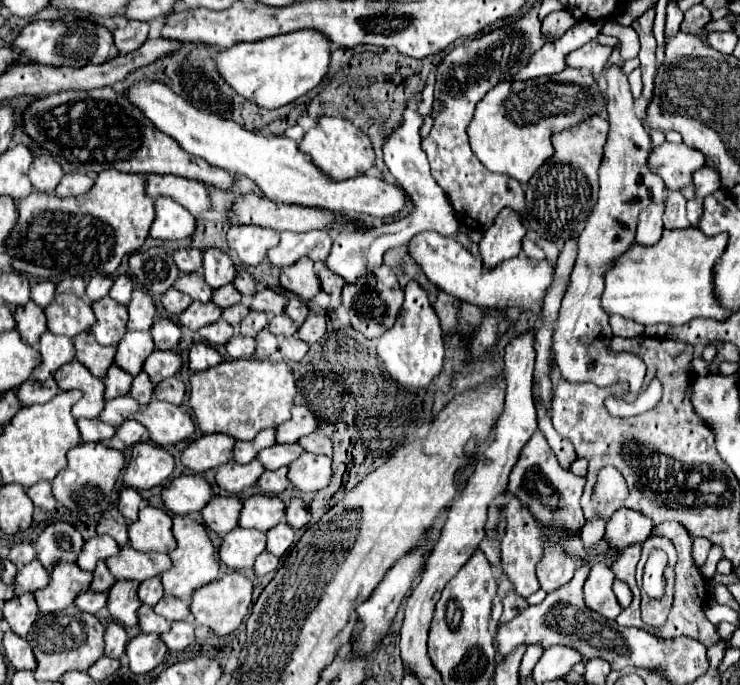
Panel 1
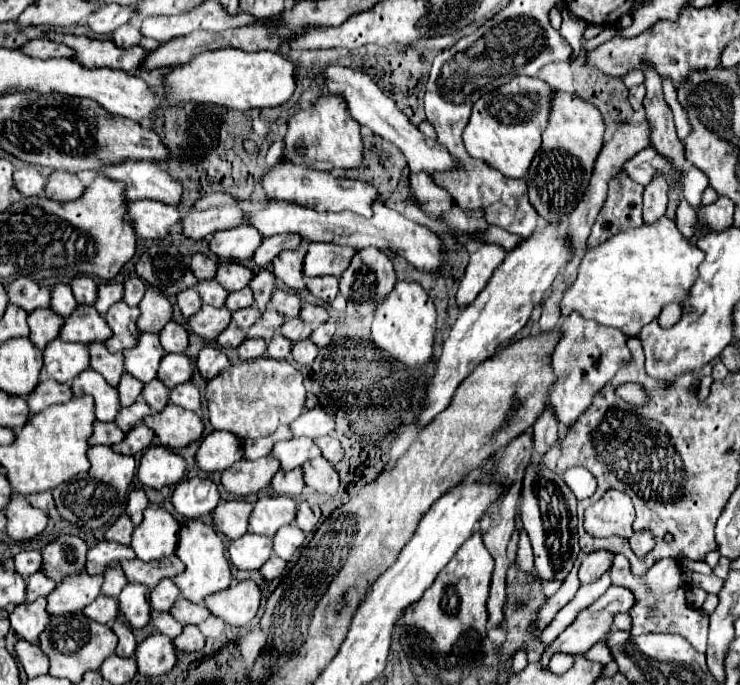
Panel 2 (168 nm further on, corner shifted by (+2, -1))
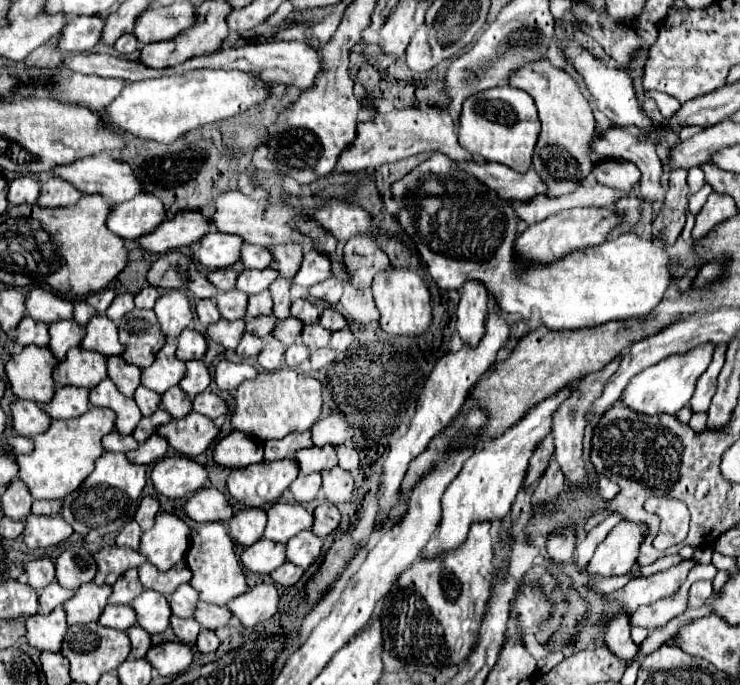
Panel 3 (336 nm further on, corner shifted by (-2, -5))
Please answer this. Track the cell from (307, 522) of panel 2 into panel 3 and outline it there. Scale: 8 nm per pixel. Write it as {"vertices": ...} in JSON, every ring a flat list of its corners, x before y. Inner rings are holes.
{"vertices":[[322,503,316,507,314,511,314,525,312,525,312,531,318,535,318,537,328,537,334,529,338,529,340,525,340,511,336,505,332,503]]}

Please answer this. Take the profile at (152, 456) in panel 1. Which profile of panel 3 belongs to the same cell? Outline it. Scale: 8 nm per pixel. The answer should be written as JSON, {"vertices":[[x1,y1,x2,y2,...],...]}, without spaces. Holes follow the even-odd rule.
{"vertices":[[182,455,164,457,152,469,154,487,170,499,182,499,188,493,196,493,198,489,204,487,206,479,206,467]]}

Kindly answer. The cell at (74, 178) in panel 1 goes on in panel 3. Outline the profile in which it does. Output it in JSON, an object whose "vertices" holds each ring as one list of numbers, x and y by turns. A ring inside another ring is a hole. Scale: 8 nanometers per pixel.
{"vertices":[[50,177,48,181,42,183,36,205,38,207,66,207,66,205,74,205,80,197,82,193,78,193,78,189,74,189,70,183]]}

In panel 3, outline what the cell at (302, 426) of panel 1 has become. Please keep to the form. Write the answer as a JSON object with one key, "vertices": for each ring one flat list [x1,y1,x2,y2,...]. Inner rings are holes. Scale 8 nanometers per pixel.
{"vertices":[[338,415,324,417,312,427,312,441,316,447,342,445,354,437,354,429]]}

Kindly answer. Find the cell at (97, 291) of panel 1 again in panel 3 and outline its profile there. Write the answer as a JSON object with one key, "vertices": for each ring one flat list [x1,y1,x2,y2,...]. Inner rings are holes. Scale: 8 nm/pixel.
{"vertices":[[122,293,122,295,118,295,114,299,114,303,110,305,110,309,106,311,106,317,110,317,112,321,120,321,132,309,134,309,134,295]]}

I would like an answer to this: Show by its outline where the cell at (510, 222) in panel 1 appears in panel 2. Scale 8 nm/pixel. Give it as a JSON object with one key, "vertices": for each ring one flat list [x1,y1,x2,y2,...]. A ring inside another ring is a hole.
{"vertices":[[484,243,470,255,466,275,460,281,460,289,456,293,458,305,468,305,478,297,478,293,492,277,494,269,502,263,502,257,506,257,506,249,496,243]]}

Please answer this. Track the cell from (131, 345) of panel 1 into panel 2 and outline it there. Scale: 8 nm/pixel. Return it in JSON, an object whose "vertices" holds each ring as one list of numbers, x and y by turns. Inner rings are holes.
{"vertices":[[140,333,138,345,134,349,124,351,124,365,130,375,134,375,138,381,148,383,156,377,158,363,164,355,164,349,160,347,160,339,156,333]]}

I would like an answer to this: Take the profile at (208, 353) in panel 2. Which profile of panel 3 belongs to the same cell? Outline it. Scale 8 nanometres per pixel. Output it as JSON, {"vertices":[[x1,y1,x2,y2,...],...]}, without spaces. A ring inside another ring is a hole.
{"vertices":[[220,361,216,367,216,385,220,391,232,391,242,385,242,381,254,379,258,371,248,363,232,363,232,361]]}

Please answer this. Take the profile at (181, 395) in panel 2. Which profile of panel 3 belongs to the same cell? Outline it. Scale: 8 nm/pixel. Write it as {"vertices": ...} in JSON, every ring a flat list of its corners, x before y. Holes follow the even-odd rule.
{"vertices":[[204,391,204,393,196,395,194,401,192,401,192,407,194,407,196,413,202,413,202,415,206,415,210,419,216,419,216,417,228,413,226,399,222,399,220,395,216,395,212,391]]}

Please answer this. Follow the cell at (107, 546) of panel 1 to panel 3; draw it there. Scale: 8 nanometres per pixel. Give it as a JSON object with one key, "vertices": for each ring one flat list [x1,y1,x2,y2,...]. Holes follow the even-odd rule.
{"vertices":[[104,547,94,555,96,563,98,563,98,573,94,583,96,585,114,585,114,581,126,573,132,567,140,567,142,563,146,563,148,559,138,553,132,551,130,547]]}

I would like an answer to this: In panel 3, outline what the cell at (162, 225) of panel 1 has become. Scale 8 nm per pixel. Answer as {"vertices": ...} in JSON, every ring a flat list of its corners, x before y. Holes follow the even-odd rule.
{"vertices":[[138,193,132,201,114,203,108,215,108,229,122,239,136,239,142,233,150,233,166,219,164,205,158,197]]}

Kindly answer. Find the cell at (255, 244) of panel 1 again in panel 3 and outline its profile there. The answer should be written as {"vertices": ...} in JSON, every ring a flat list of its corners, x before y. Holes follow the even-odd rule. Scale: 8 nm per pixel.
{"vertices":[[208,231,202,239,198,239,190,249,194,259,206,269,226,269,240,261,242,239,238,235,226,235,218,231]]}

